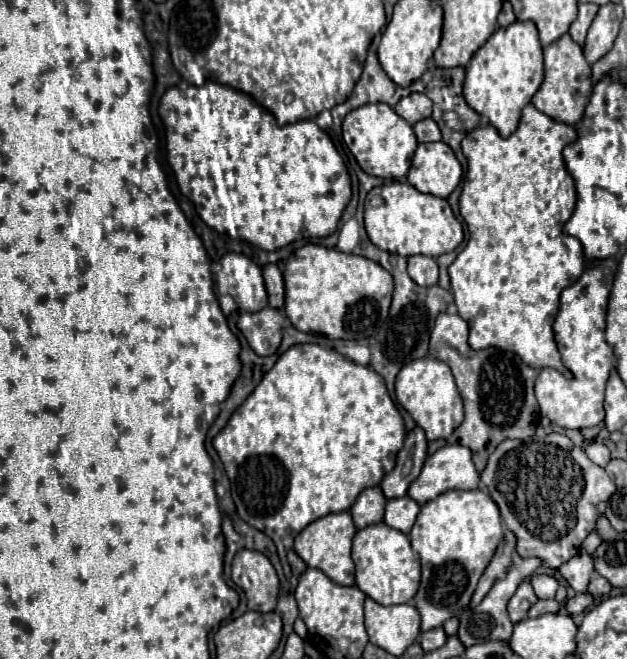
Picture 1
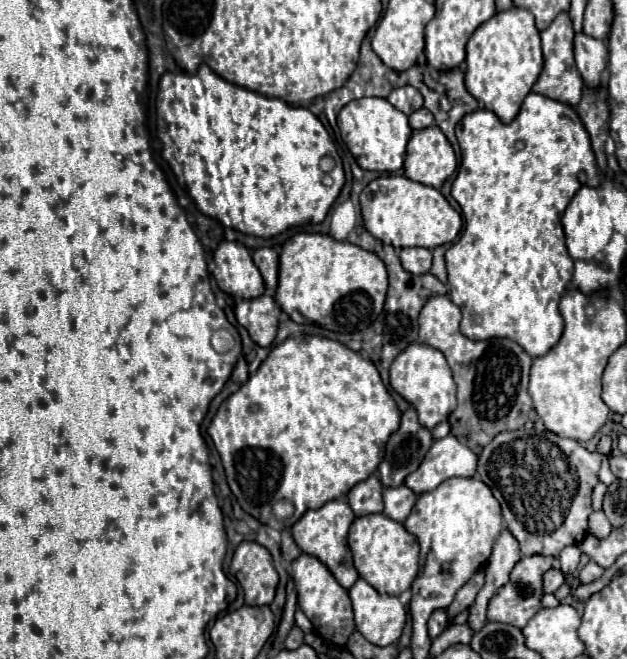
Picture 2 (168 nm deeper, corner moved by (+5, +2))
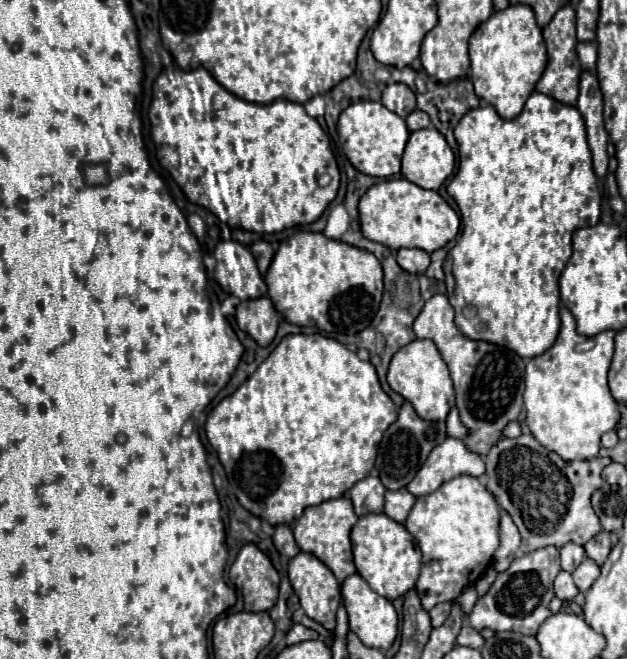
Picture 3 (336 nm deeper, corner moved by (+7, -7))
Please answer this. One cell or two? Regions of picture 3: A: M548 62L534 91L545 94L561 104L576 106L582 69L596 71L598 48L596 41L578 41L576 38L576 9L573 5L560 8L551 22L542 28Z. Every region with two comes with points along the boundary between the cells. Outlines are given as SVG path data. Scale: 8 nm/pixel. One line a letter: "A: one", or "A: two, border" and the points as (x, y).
A: two, border (578, 41), (575, 44), (575, 51), (582, 68)

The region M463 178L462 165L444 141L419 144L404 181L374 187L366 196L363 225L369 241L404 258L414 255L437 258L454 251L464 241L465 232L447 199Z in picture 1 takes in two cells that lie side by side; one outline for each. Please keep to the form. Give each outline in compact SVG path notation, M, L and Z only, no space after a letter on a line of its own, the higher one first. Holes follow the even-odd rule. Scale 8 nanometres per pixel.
M440 140L418 145L404 181L421 193L448 199L463 178L463 167L455 153Z
M390 181L369 192L363 225L369 241L383 251L404 258L414 255L437 258L451 253L464 241L463 225L452 213L447 199L421 193L406 181Z

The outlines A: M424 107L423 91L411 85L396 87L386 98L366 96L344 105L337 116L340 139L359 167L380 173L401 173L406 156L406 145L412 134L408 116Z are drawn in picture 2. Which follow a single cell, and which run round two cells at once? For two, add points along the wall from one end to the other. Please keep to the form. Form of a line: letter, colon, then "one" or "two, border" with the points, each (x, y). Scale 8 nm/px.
A: two, border (386, 97), (395, 107), (408, 115)

